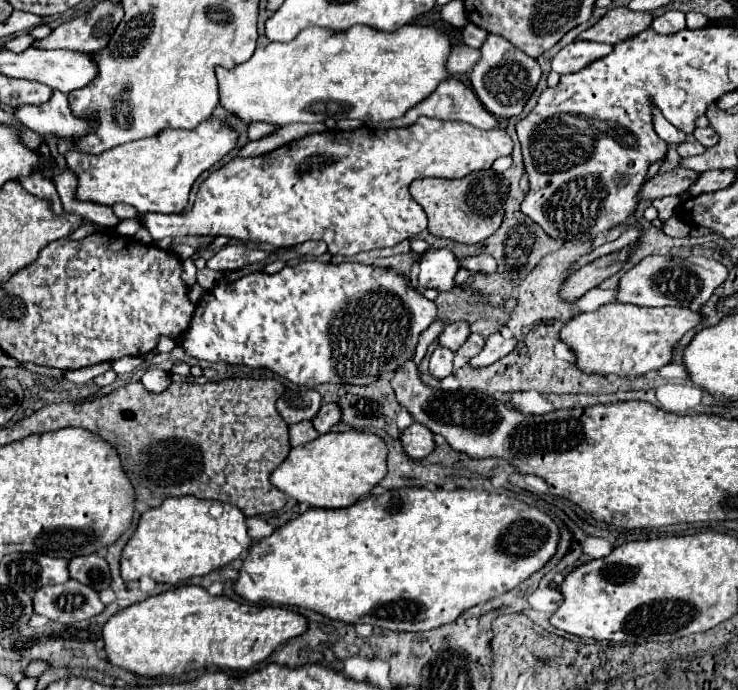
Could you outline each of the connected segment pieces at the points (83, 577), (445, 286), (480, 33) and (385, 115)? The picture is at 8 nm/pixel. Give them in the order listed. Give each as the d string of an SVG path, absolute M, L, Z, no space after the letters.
M97 553L91 555L77 555L69 561L69 575L89 587L93 587L95 591L107 589L111 583L111 573L109 573L109 565L103 557L99 557Z
M429 249L419 261L419 287L429 287L437 291L451 291L453 277L459 269L455 255L449 249Z
M469 23L469 25L463 29L463 43L479 49L479 47L483 45L483 41L485 41L485 35L487 35L487 31L483 31L481 27L475 27L473 23Z
M355 25L349 31L329 31L323 27L311 27L311 29L303 29L291 43L267 43L265 47L257 47L253 57L241 65L235 65L233 69L225 69L225 67L217 67L217 75L219 75L219 105L229 111L231 115L239 117L241 121L245 121L247 125L251 123L271 123L277 127L285 127L289 123L323 123L325 119L335 119L335 121L343 121L343 119L363 119L367 121L367 117L371 121L389 121L389 119L397 119L401 115L405 115L407 109L415 107L417 103L421 103L427 95L431 95L435 91L435 87L447 79L447 71L445 71L445 61L449 57L451 51L451 43L449 39L437 31L435 27L421 27L421 25L405 25L401 29L397 29L395 33L383 33L383 31L375 31L371 27L365 25Z

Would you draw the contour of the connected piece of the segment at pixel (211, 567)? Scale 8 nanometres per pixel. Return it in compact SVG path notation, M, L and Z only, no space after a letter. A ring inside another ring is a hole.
M183 495L141 513L135 533L121 551L121 577L125 581L151 577L157 583L175 585L193 575L207 575L243 555L253 543L247 535L245 515L235 505L223 503L223 513L211 517L209 507L209 499Z

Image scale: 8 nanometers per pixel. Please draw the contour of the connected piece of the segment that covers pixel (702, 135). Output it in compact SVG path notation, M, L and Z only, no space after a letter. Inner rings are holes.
M705 127L705 129L695 129L693 131L693 137L703 145L703 147L713 147L717 141L719 141L719 137L717 137L717 133L711 129L711 127Z

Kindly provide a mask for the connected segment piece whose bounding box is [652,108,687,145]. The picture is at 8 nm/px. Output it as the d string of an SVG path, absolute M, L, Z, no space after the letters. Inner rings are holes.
M653 108L652 112L654 129L665 143L669 143L669 145L679 145L679 143L683 143L683 141L687 139L687 135L685 135L683 131L679 131L679 129L673 127L667 119L663 119L663 115L658 108Z

